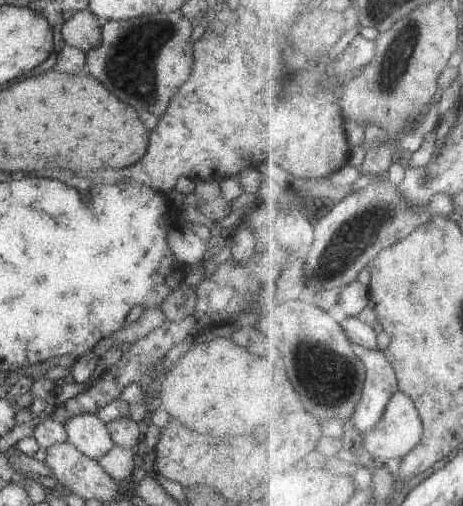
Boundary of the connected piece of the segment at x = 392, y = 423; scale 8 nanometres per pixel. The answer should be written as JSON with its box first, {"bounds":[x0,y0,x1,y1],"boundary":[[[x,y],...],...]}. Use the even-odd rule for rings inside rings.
{"bounds":[364,390,425,458],"boundary":[[[400,390],[393,396],[385,415],[374,432],[364,434],[366,446],[372,452],[372,457],[401,458],[409,455],[425,438],[425,422],[414,399]]]}

